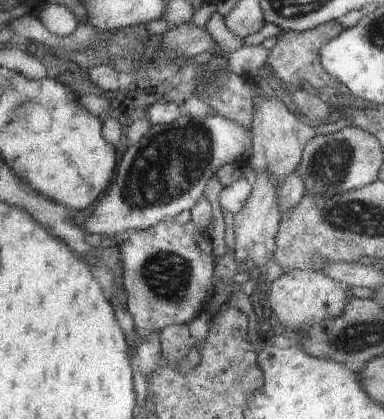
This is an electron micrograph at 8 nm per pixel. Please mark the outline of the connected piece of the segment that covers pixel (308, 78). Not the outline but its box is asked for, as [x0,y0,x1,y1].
[267,20,344,90]

